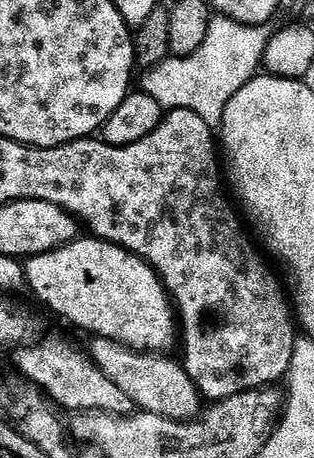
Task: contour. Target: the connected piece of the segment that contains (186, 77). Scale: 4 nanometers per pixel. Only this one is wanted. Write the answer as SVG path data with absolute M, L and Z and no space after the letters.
M224 16L214 17L211 28L207 28L207 40L199 47L199 52L191 52L186 58L168 57L160 62L154 70L144 71L145 85L143 91L147 96L155 100L155 104L161 106L162 111L186 110L195 112L195 116L203 116L207 124L214 128L220 127L223 113L231 97L248 84L253 77L258 75L266 50L266 44L272 34L268 25L245 26L231 18Z

